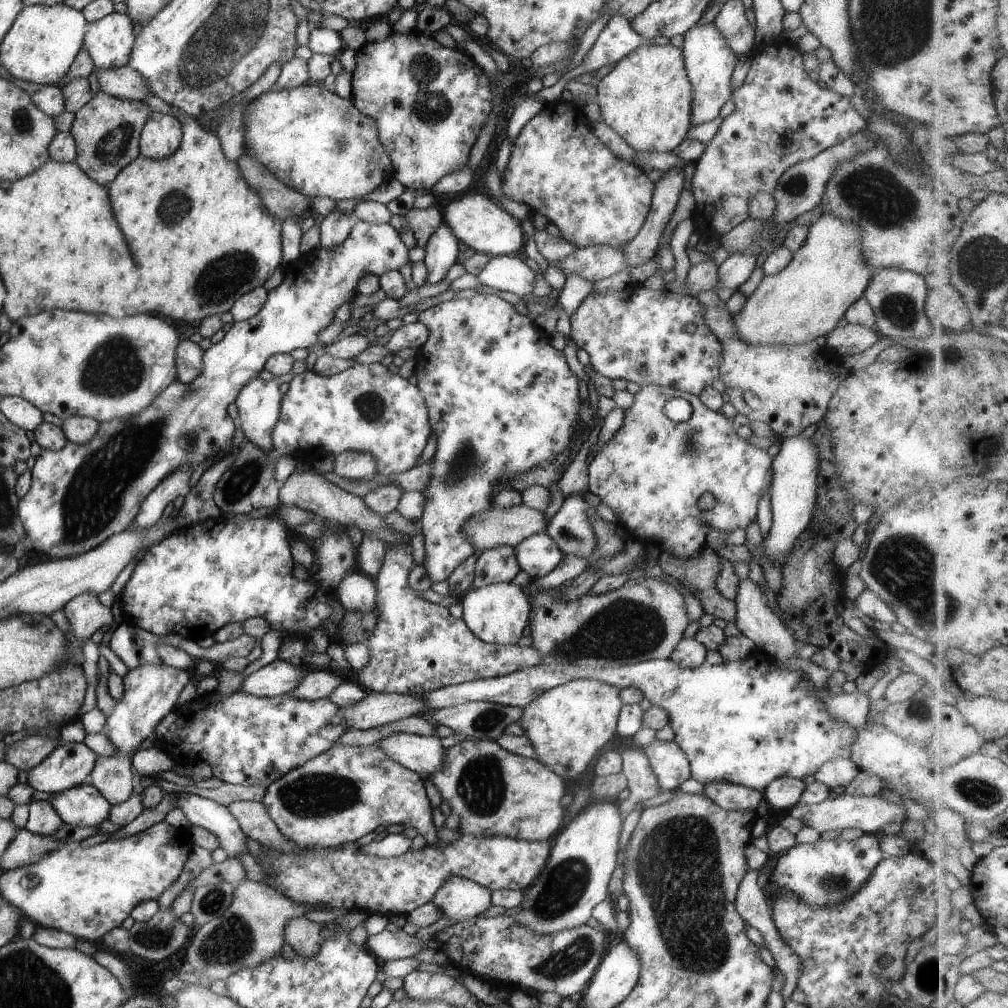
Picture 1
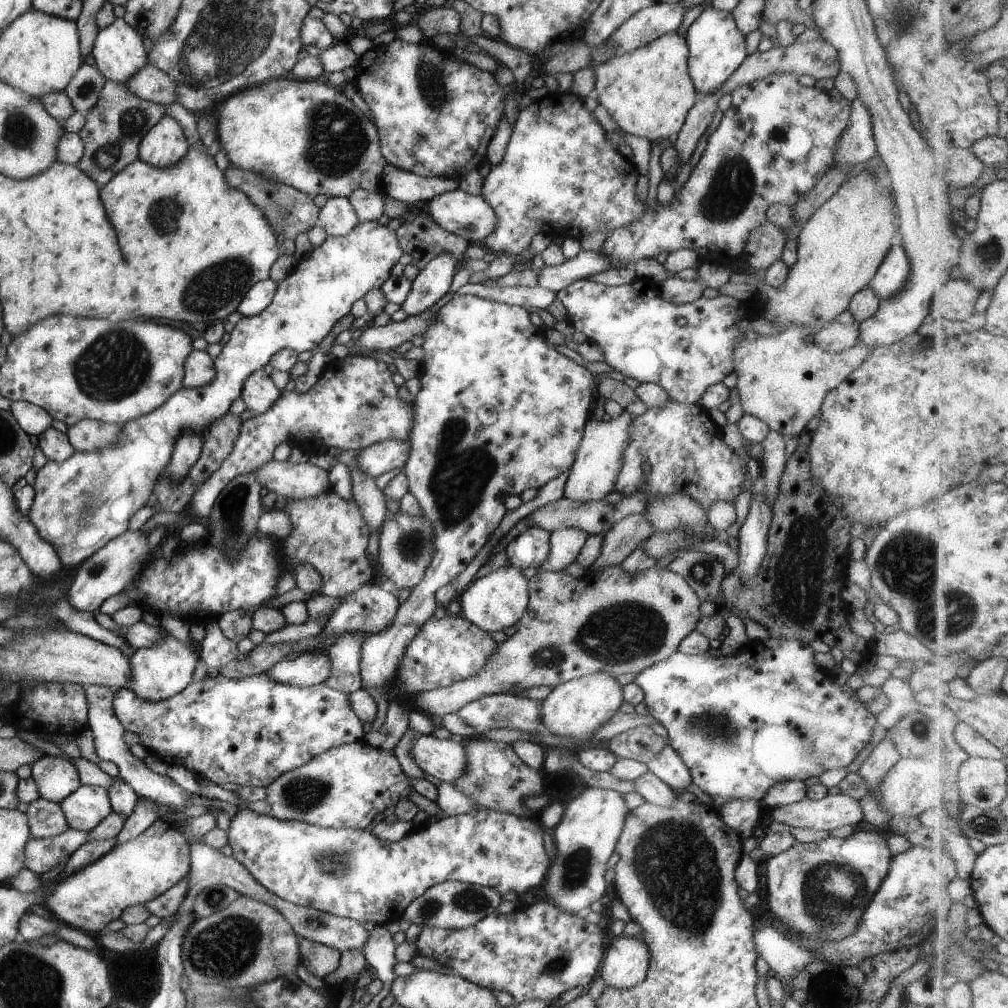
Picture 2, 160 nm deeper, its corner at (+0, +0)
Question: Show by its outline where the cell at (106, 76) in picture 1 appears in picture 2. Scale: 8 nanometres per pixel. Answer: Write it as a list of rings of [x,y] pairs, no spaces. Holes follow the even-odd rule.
[[[153,65],[140,68],[125,83],[126,89],[137,98],[162,104],[164,107],[176,102],[175,83],[172,78]]]

